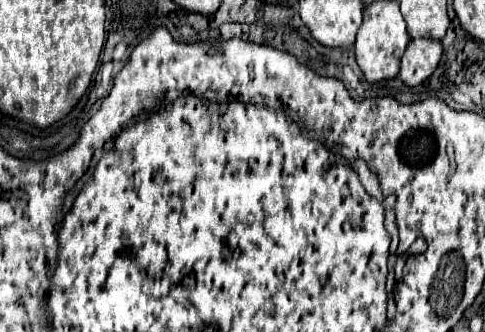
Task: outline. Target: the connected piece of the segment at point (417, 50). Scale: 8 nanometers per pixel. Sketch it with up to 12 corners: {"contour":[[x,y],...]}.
{"contour":[[411,39],[399,77],[419,85],[437,69],[443,47]]}

